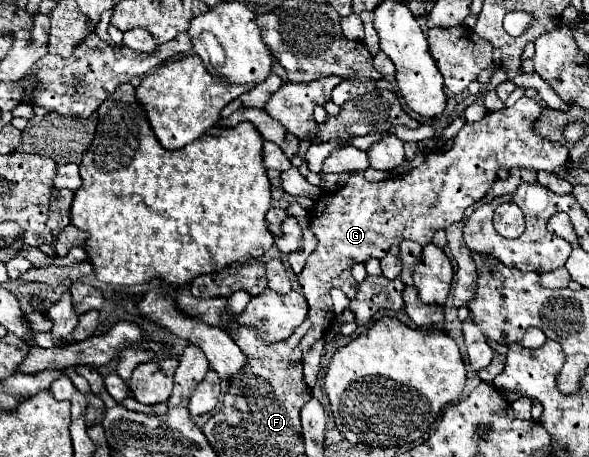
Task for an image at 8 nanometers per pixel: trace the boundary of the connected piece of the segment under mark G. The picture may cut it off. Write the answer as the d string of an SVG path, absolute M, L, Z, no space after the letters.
M523 96L511 108L487 112L479 122L465 124L461 128L461 132L457 134L457 138L453 140L453 146L449 150L429 152L427 158L423 160L423 164L413 168L411 172L407 172L403 176L393 176L393 178L389 178L385 182L377 182L377 184L367 182L361 172L353 172L349 182L343 188L339 188L337 192L327 192L317 200L317 206L311 210L311 230L317 236L319 244L313 250L313 254L309 256L309 260L297 280L299 292L305 296L305 300L309 304L307 318L311 320L309 332L299 342L299 348L303 354L307 354L311 350L311 346L323 338L323 332L333 324L335 314L333 314L333 304L331 304L331 296L329 296L331 280L335 276L339 276L345 268L351 268L353 264L365 262L369 258L383 258L389 252L391 244L399 244L405 238L411 238L417 244L425 246L427 242L431 242L435 230L449 228L453 222L459 222L463 218L463 212L469 206L473 206L475 202L479 202L489 192L489 188L493 186L493 180L497 180L499 168L533 168L535 172L545 170L545 172L559 172L559 174L565 172L565 164L567 164L567 156L569 156L567 146L563 146L559 142L549 142L533 132L533 122L537 120L541 110L543 108L537 100Z

